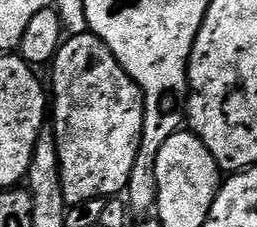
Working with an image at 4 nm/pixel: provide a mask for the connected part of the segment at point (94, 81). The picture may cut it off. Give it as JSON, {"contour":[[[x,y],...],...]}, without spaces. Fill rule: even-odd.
{"contour":[[[90,31],[82,32],[64,40],[55,52],[55,60],[49,66],[49,93],[53,98],[53,132],[59,156],[59,178],[63,200],[68,206],[80,205],[98,197],[111,199],[122,194],[129,183],[129,175],[133,171],[133,163],[143,136],[143,93],[121,67],[121,63],[117,63],[103,40]]]}

